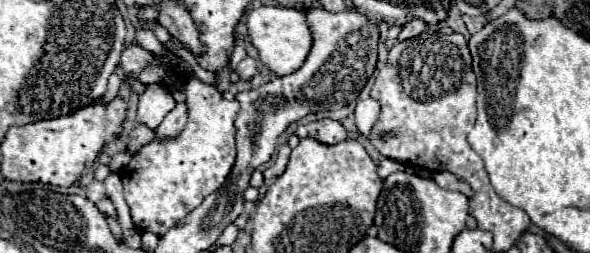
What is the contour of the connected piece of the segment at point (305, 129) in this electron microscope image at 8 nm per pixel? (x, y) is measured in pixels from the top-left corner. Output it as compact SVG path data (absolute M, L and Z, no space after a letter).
M329 118L303 124L295 130L295 134L299 138L313 138L321 144L339 144L341 140L347 140L347 136L349 136L347 130L339 122L329 120Z

